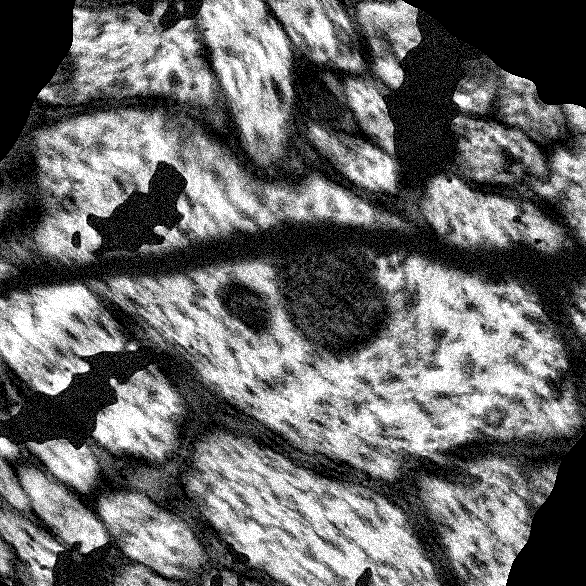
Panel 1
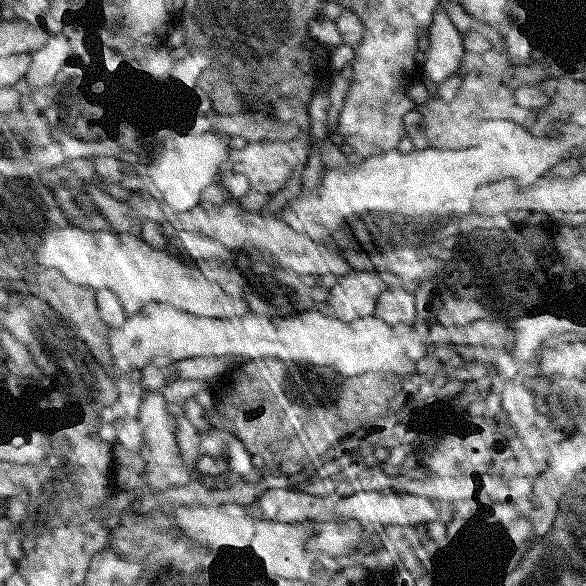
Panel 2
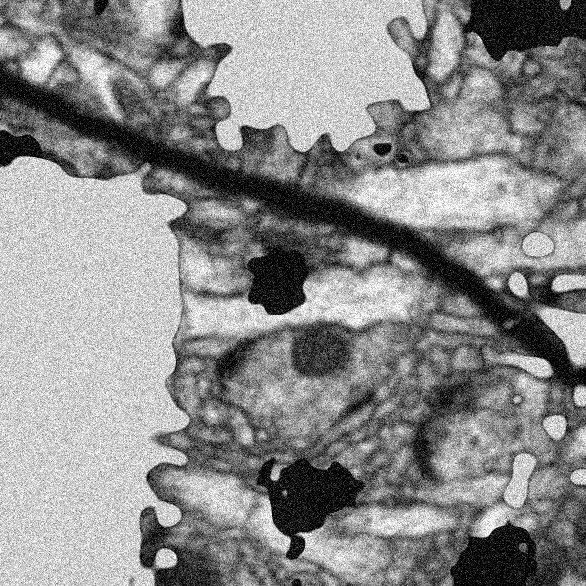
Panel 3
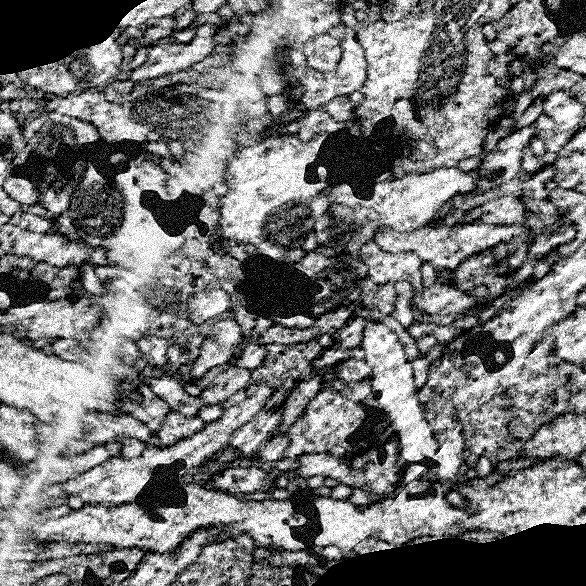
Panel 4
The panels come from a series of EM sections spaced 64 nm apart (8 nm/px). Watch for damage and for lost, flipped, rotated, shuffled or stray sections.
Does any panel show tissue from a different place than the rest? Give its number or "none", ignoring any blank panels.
1

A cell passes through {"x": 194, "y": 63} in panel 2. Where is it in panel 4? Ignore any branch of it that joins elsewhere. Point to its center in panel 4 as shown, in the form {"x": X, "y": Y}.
{"x": 161, "y": 61}

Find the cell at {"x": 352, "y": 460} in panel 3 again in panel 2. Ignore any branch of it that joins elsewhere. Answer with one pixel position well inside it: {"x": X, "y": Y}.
{"x": 396, "y": 436}

